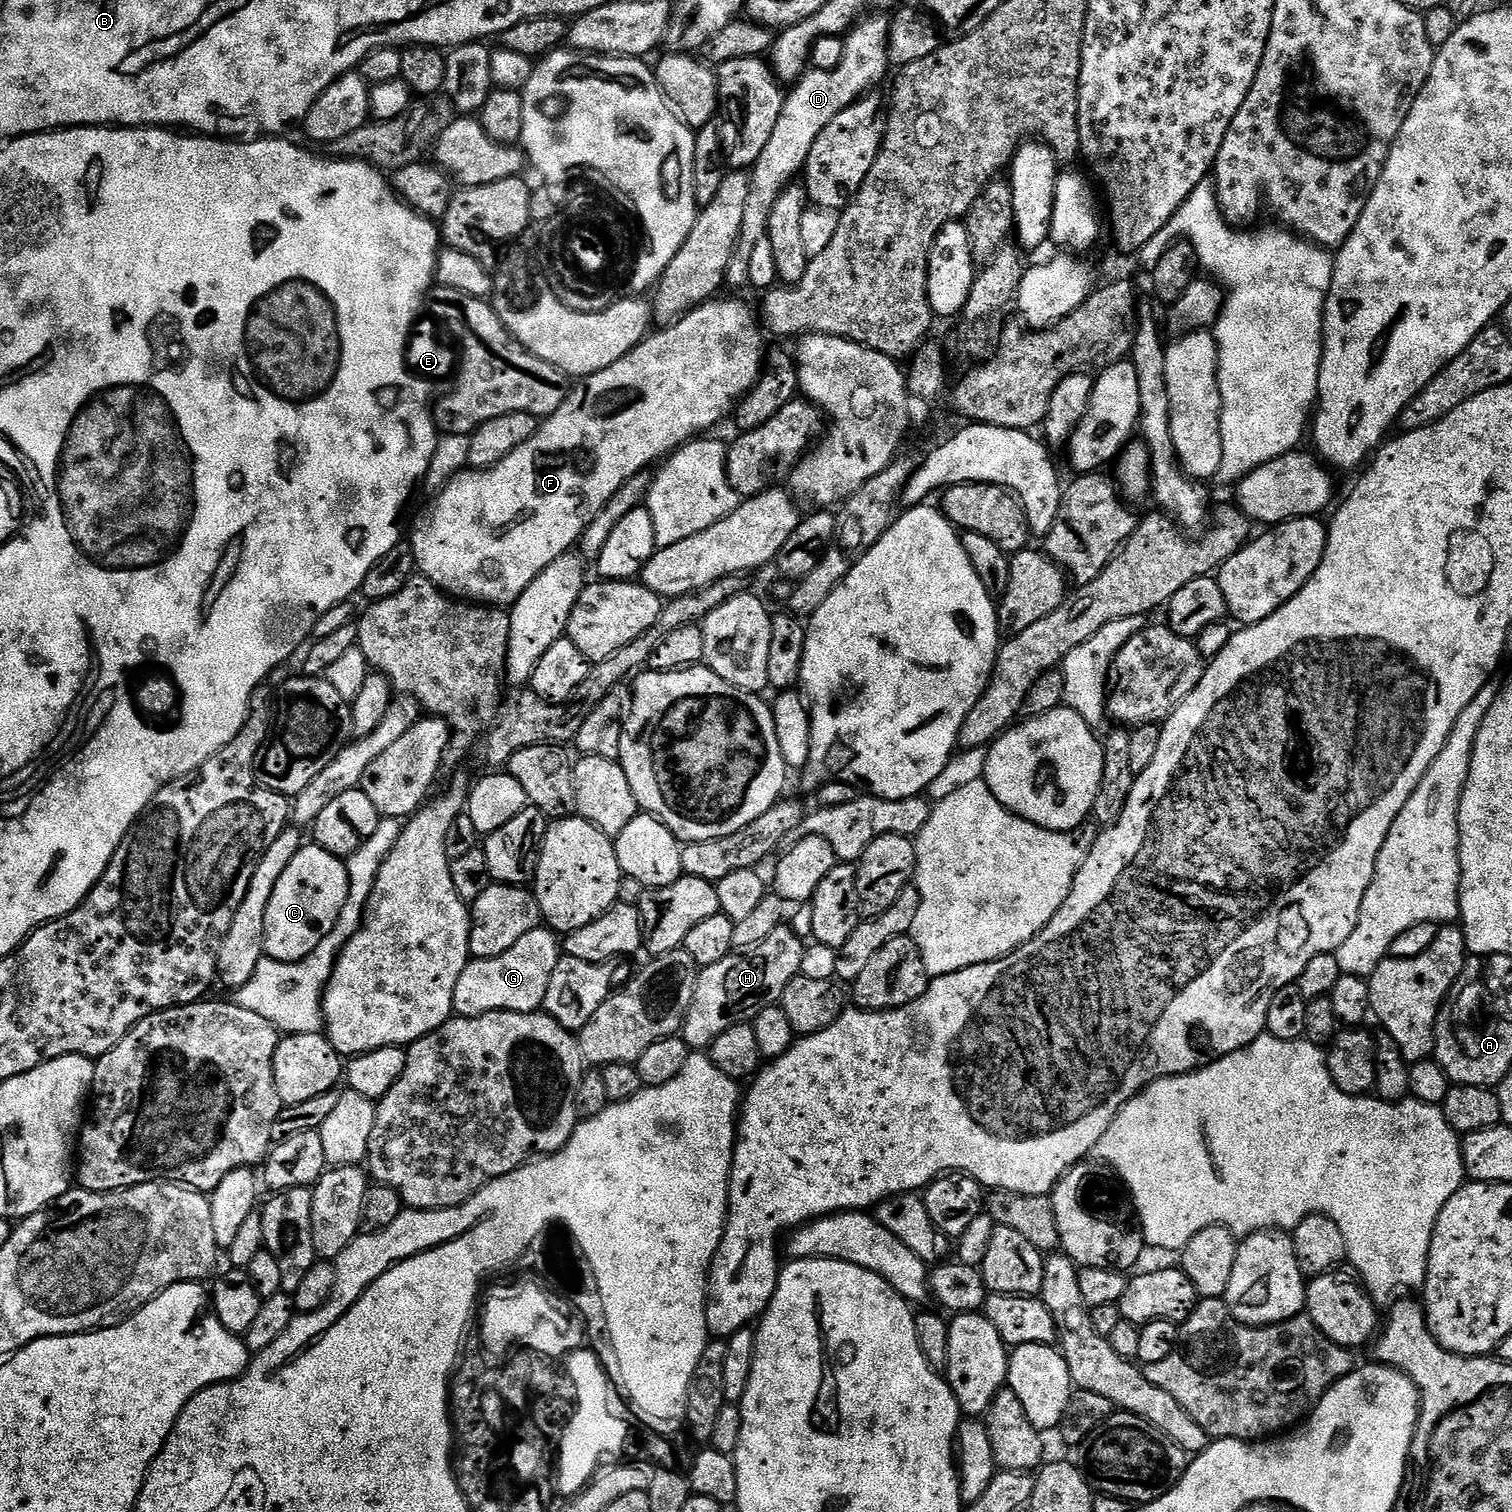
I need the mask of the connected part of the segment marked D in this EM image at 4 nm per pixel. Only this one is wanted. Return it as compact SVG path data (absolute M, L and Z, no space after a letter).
M865 15L853 24L843 37L842 62L838 62L834 70L812 68L791 85L792 92L790 88L785 95L782 114L778 114L778 123L774 125L774 134L770 134L770 142L766 142L762 154L758 154L756 163L750 168L752 190L757 197L775 202L781 192L792 184L791 180L795 176L797 179L803 173L804 163L808 160L818 134L822 134L822 130L826 130L826 126L830 126L830 122L834 122L834 118L838 118L842 110L846 110L854 101L865 95L871 89L868 88L871 84L878 83L890 71L889 27L890 20L887 15Z

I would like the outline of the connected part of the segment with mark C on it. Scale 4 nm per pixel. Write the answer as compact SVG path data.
M304 846L282 870L270 906L266 906L264 950L269 960L293 964L306 958L334 930L338 914L348 901L348 865L341 857L315 846Z

